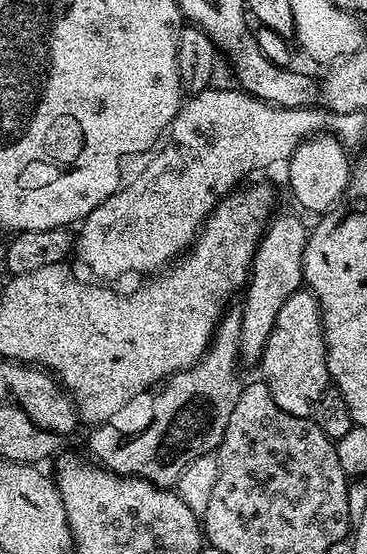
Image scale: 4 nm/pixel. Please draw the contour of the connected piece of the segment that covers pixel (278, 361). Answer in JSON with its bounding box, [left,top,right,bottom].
[258,290,330,417]

